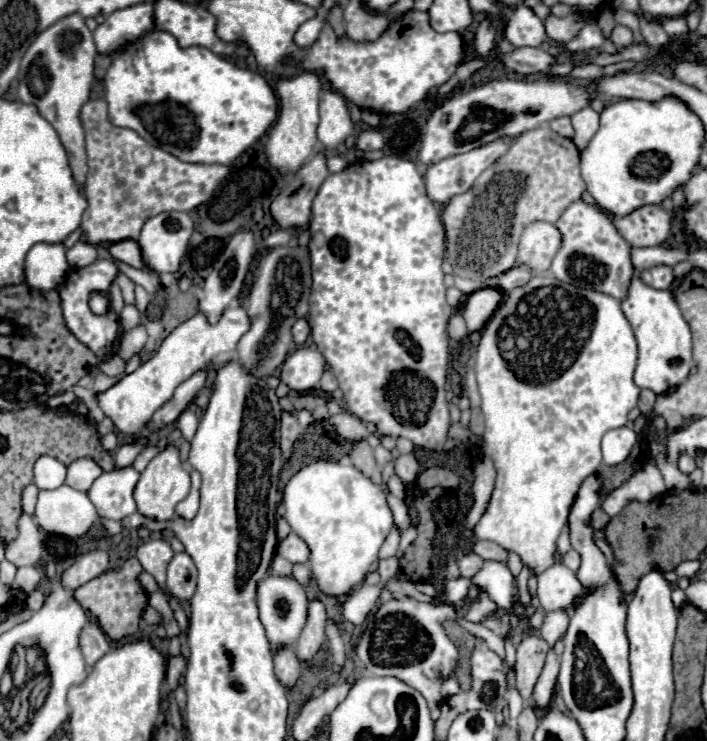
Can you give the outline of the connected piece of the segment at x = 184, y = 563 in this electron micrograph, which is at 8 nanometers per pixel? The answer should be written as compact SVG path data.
M186 552L174 554L174 558L168 564L168 576L166 586L172 596L176 596L180 602L188 602L192 594L196 592L196 564Z

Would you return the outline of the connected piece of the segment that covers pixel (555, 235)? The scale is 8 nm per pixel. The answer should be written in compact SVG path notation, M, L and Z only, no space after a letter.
M532 222L524 228L518 244L518 260L516 266L528 268L532 274L542 274L550 268L554 254L560 248L560 232L554 224L548 222Z

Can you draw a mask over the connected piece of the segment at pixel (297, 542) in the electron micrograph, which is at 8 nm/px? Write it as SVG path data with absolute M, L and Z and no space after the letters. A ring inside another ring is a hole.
M288 534L288 538L278 542L278 554L292 564L306 564L310 560L310 548L298 534Z

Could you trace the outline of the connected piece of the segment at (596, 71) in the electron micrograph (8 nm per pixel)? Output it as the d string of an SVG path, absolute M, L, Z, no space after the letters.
M596 64L576 66L576 68L568 74L568 78L572 78L572 80L584 80L584 82L588 82L588 80L598 80L600 76L602 76L602 68L598 68Z

